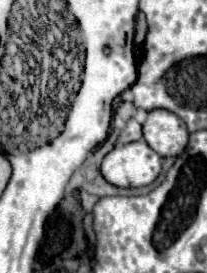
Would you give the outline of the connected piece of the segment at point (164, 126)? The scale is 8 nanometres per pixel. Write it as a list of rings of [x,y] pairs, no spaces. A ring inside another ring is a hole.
[[[149,110],[147,120],[143,122],[145,142],[161,156],[179,156],[185,150],[189,132],[185,122],[173,112]]]

